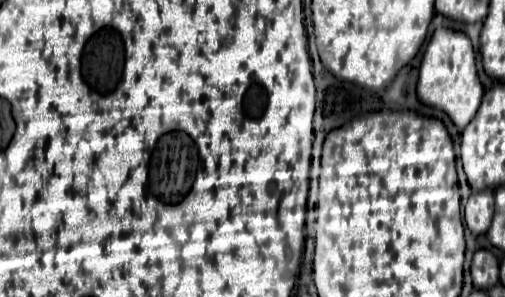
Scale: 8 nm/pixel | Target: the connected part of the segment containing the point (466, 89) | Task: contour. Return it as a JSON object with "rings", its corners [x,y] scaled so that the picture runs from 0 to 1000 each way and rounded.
{"rings":[[[867,94],[855,114],[855,135],[844,155],[832,215],[832,269],[828,269],[828,337],[844,357],[867,364],[891,391],[907,438],[919,438],[927,411],[939,397],[958,296],[947,263],[943,195],[931,148],[931,128],[919,108],[899,108],[887,94]]]}

